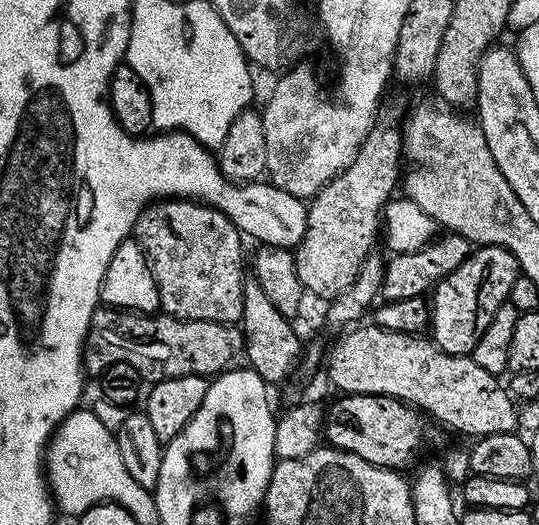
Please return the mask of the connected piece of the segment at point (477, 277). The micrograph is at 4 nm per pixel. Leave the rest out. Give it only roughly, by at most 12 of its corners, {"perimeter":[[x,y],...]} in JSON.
{"perimeter":[[478,246],[431,292],[431,338],[472,355],[518,274]]}

